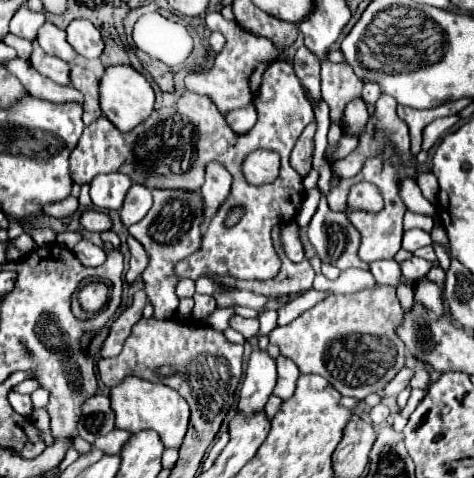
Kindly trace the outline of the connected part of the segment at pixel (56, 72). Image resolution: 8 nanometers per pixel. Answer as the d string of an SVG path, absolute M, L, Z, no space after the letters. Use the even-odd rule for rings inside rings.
M34 40L32 42L32 54L30 54L30 62L32 66L42 74L42 76L48 76L52 78L54 82L58 84L70 84L70 78L68 78L68 70L70 70L70 64L68 62L62 62L60 58L50 58L48 54L42 52L40 44Z

